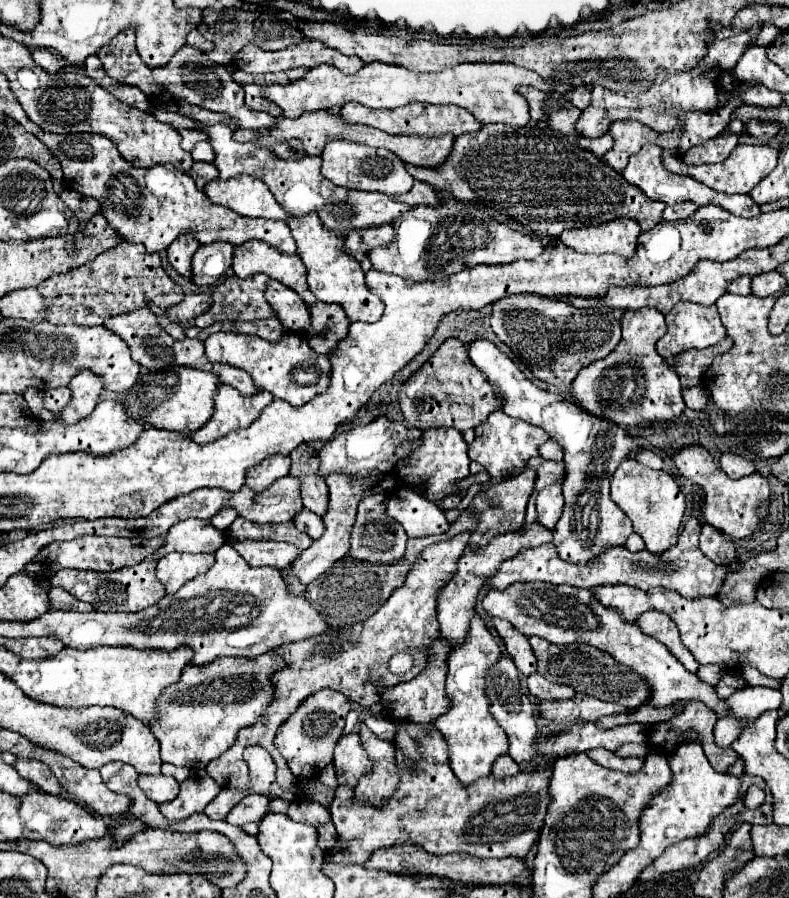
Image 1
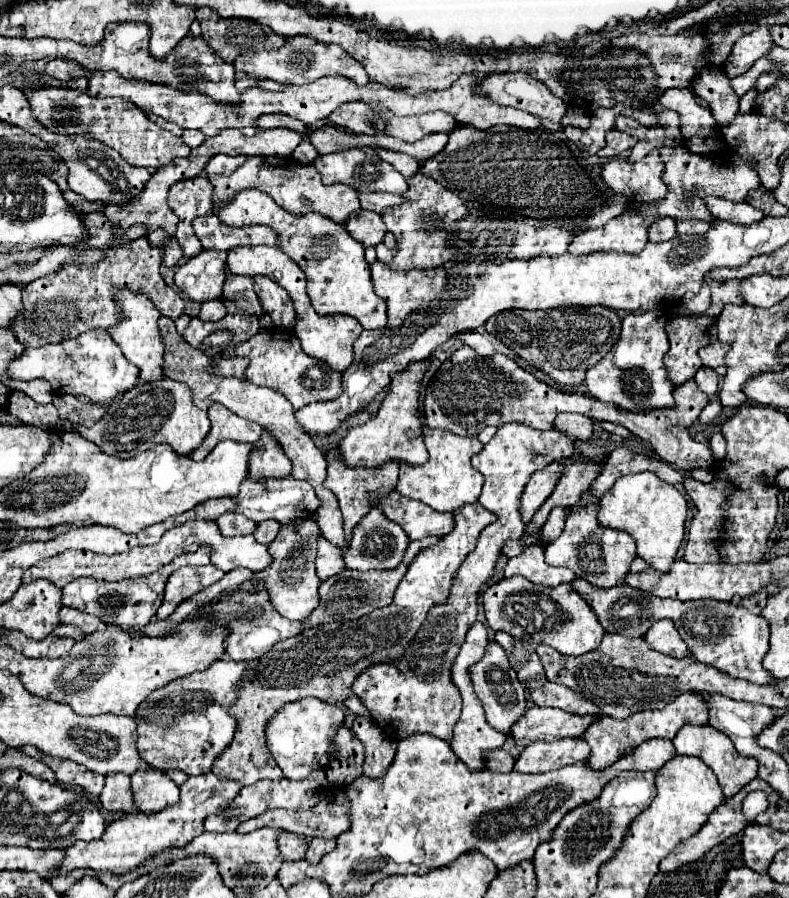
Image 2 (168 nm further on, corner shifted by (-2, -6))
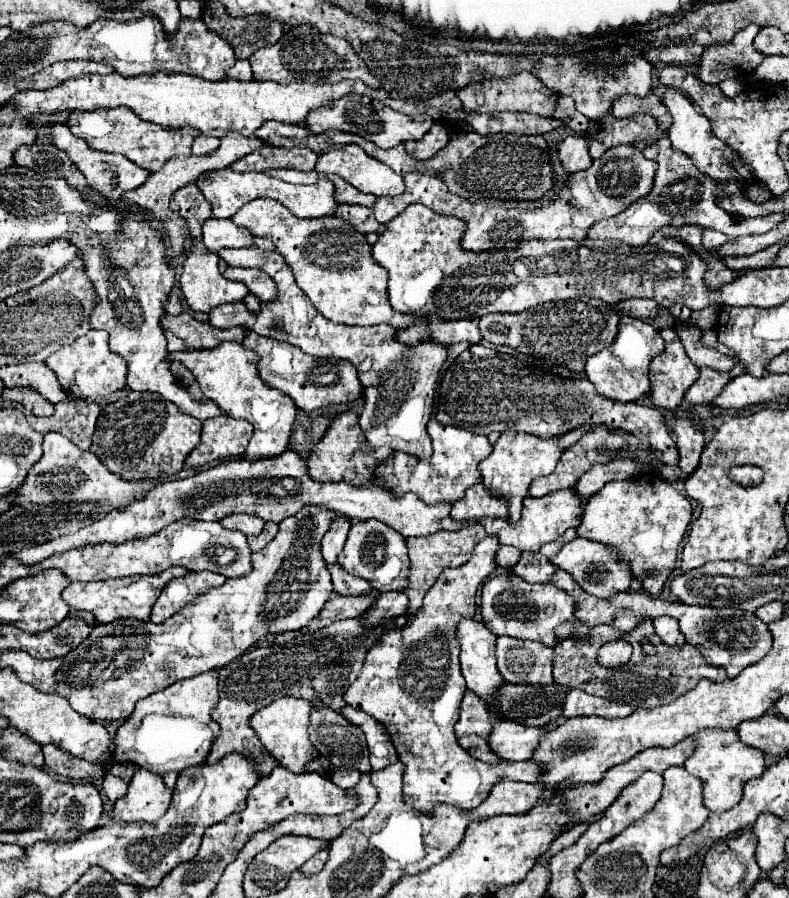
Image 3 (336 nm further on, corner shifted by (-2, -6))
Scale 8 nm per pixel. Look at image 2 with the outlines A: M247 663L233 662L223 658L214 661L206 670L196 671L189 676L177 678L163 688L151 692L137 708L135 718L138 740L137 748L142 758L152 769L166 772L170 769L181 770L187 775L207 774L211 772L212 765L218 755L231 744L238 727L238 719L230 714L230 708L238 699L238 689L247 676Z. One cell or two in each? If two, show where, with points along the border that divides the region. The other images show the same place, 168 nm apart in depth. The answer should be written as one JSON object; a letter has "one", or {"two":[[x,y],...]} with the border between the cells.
{"A":"one"}

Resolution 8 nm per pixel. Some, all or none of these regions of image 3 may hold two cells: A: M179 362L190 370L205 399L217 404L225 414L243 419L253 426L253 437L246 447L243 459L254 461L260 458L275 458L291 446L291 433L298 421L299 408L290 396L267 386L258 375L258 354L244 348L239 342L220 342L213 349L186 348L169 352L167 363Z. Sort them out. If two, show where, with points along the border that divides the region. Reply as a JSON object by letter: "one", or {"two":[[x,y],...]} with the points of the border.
{"A":"one"}

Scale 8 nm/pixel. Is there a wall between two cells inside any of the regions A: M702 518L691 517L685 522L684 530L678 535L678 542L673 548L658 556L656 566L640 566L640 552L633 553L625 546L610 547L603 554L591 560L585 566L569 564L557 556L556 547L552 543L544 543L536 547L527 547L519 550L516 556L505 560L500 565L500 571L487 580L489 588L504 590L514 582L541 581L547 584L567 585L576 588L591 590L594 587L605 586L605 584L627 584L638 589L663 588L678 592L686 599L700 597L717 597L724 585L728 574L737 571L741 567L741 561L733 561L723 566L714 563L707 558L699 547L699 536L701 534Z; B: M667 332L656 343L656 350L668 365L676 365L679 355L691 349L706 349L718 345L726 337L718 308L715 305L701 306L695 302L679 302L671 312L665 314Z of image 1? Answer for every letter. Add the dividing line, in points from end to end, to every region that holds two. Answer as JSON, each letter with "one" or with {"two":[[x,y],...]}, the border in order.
{"A":"one","B":"one"}

